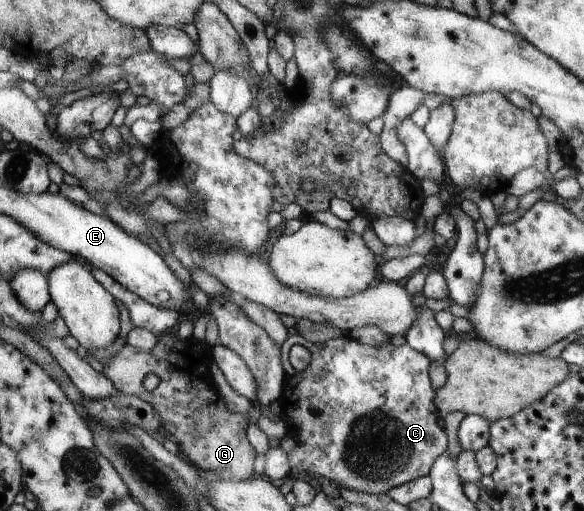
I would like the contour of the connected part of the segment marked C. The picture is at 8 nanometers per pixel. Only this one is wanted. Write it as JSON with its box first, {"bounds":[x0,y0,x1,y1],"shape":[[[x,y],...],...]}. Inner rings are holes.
{"bounds":[264,333,448,494],"shape":[[[297,333],[293,336],[288,336],[288,338],[284,340],[282,349],[284,350],[283,367],[285,370],[285,389],[279,400],[279,404],[281,405],[280,419],[284,421],[283,435],[281,438],[290,432],[293,434],[295,440],[294,449],[290,451],[289,455],[284,452],[280,445],[277,448],[270,447],[268,453],[264,453],[266,462],[264,476],[272,483],[279,484],[284,478],[290,477],[290,466],[292,465],[292,469],[307,473],[310,477],[316,477],[318,480],[330,479],[329,482],[334,486],[340,485],[340,487],[354,489],[354,491],[365,494],[386,494],[393,487],[414,481],[422,476],[428,476],[436,458],[444,454],[446,449],[448,449],[448,437],[446,436],[445,428],[438,424],[440,414],[434,403],[435,389],[429,376],[431,361],[426,355],[422,355],[422,353],[418,353],[411,347],[408,347],[408,344],[398,347],[390,342],[386,342],[385,344],[374,347],[360,343],[349,335],[332,338],[324,343],[313,343],[307,341],[301,334]],[[295,343],[302,343],[312,354],[310,365],[302,372],[294,370],[290,362],[285,360],[285,354]]]}

